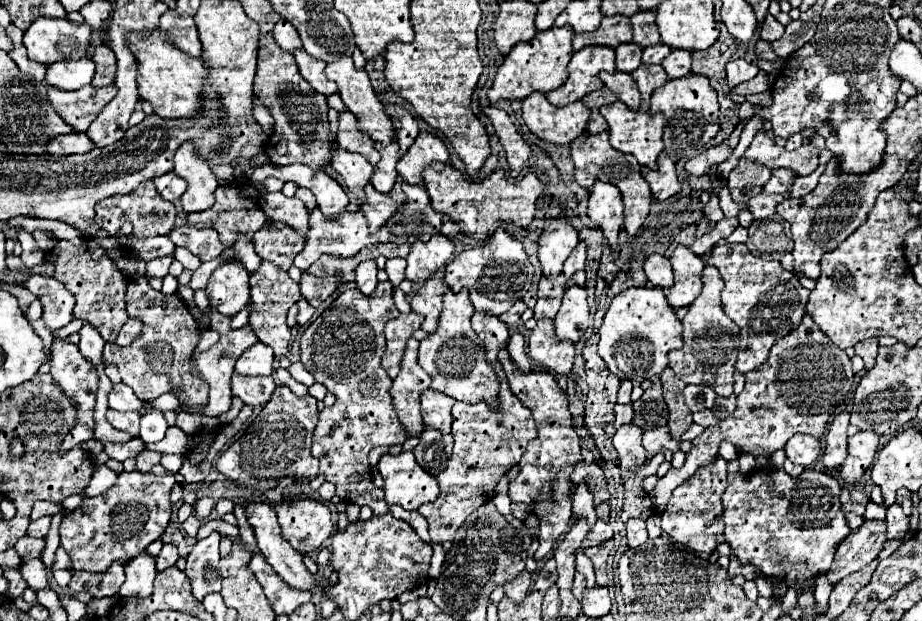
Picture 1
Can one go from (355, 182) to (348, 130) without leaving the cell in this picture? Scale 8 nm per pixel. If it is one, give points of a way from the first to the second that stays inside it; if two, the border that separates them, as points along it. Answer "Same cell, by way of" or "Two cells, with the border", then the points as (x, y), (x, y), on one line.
Two cells, with the border (337, 147), (345, 151), (350, 151), (351, 153), (361, 154), (374, 168)

